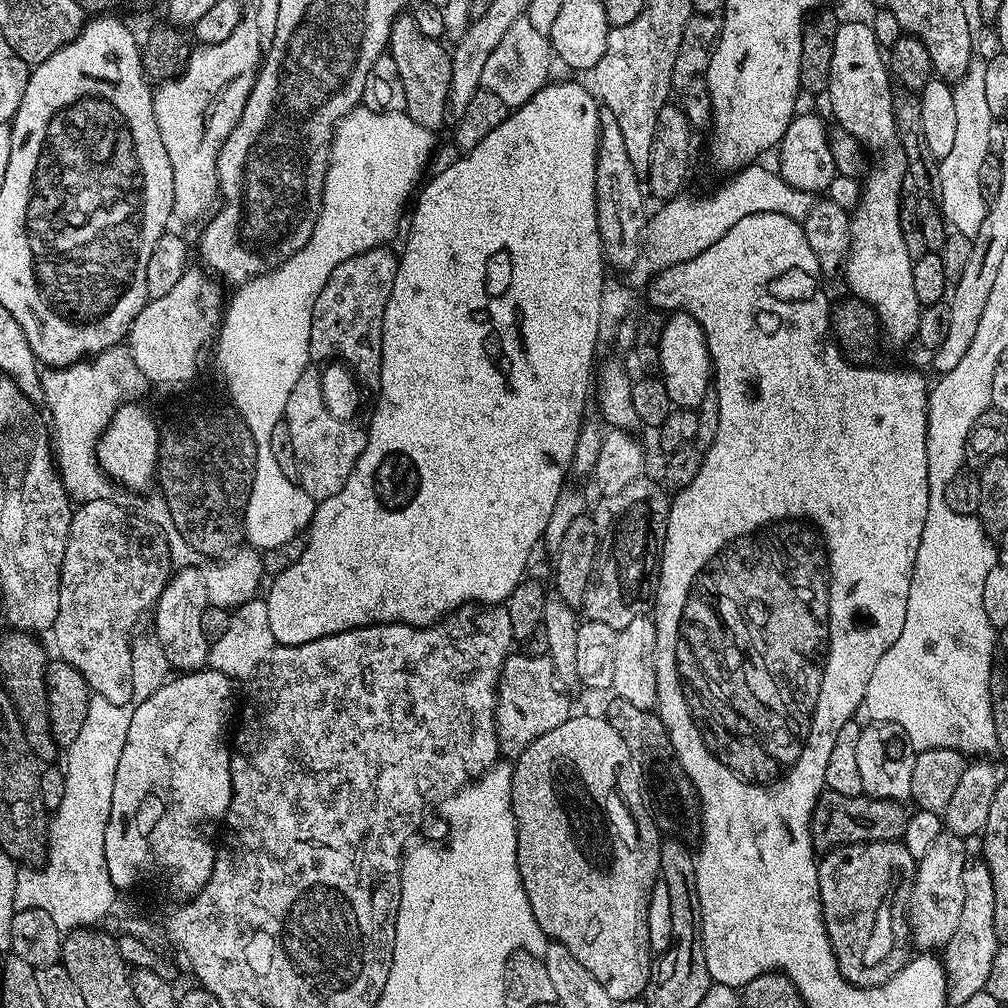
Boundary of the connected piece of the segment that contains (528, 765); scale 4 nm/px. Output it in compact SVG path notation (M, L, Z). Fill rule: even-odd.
M569 715L566 722L554 726L554 730L546 730L542 738L534 738L522 754L515 757L512 764L512 809L516 819L516 837L518 838L518 874L522 878L522 886L526 890L526 898L530 902L530 910L544 931L549 941L556 941L566 946L615 1002L621 1000L638 1000L643 997L652 979L654 956L652 960L652 928L648 925L648 911L652 908L652 891L657 891L660 875L660 845L662 833L656 826L655 819L646 803L646 788L642 783L640 767L630 758L630 750L626 742L622 742L618 730L610 726L603 715L576 716Z

